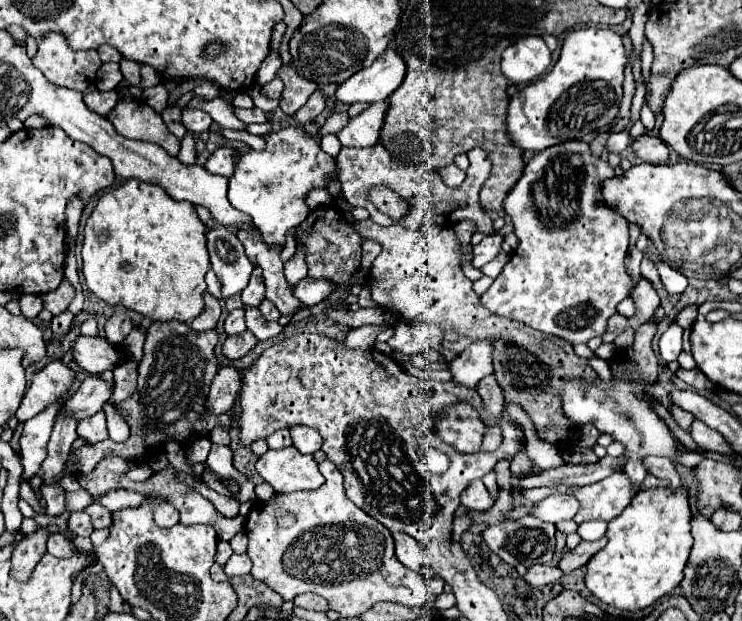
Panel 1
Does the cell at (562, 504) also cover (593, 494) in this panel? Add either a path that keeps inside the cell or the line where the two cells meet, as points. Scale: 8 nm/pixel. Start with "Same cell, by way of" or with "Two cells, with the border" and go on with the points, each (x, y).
Two cells, with the border (558, 493), (572, 494), (580, 502), (580, 510), (578, 511), (578, 513), (576, 513), (574, 520)

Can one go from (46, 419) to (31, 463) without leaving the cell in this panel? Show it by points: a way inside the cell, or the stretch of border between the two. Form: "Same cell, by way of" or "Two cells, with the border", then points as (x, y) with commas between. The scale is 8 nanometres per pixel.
Same cell, by way of (38, 442), (31, 460)

